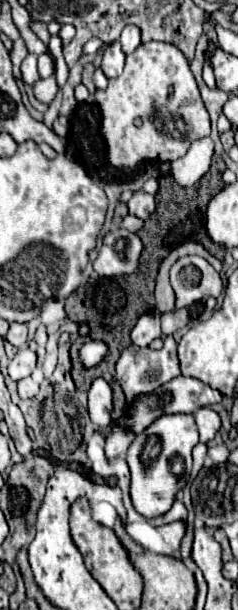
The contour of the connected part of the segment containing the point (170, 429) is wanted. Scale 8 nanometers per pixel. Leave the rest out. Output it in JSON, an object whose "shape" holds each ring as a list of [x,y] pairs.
{"shape":[[[165,414],[149,426],[143,434],[135,436],[127,450],[127,464],[131,470],[131,502],[139,514],[145,518],[157,518],[171,510],[175,494],[181,486],[181,478],[171,472],[171,460],[181,456],[189,468],[191,450],[199,442],[195,418],[191,414]]]}

